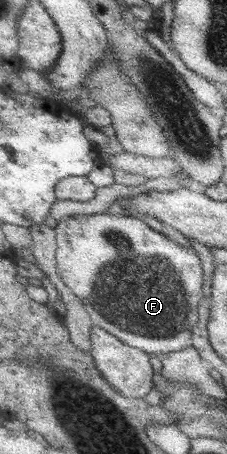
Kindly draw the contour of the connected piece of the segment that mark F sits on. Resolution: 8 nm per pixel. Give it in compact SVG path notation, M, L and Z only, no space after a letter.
M119 210L106 213L105 215L77 215L65 217L56 227L58 232L58 269L63 280L71 287L71 290L84 302L94 322L118 336L123 342L135 348L144 350L157 356L159 353L177 352L193 346L193 328L199 324L199 310L205 296L205 268L201 256L191 248L185 248L179 242L171 240L169 236L163 236L150 224L147 224L139 216L129 216Z

